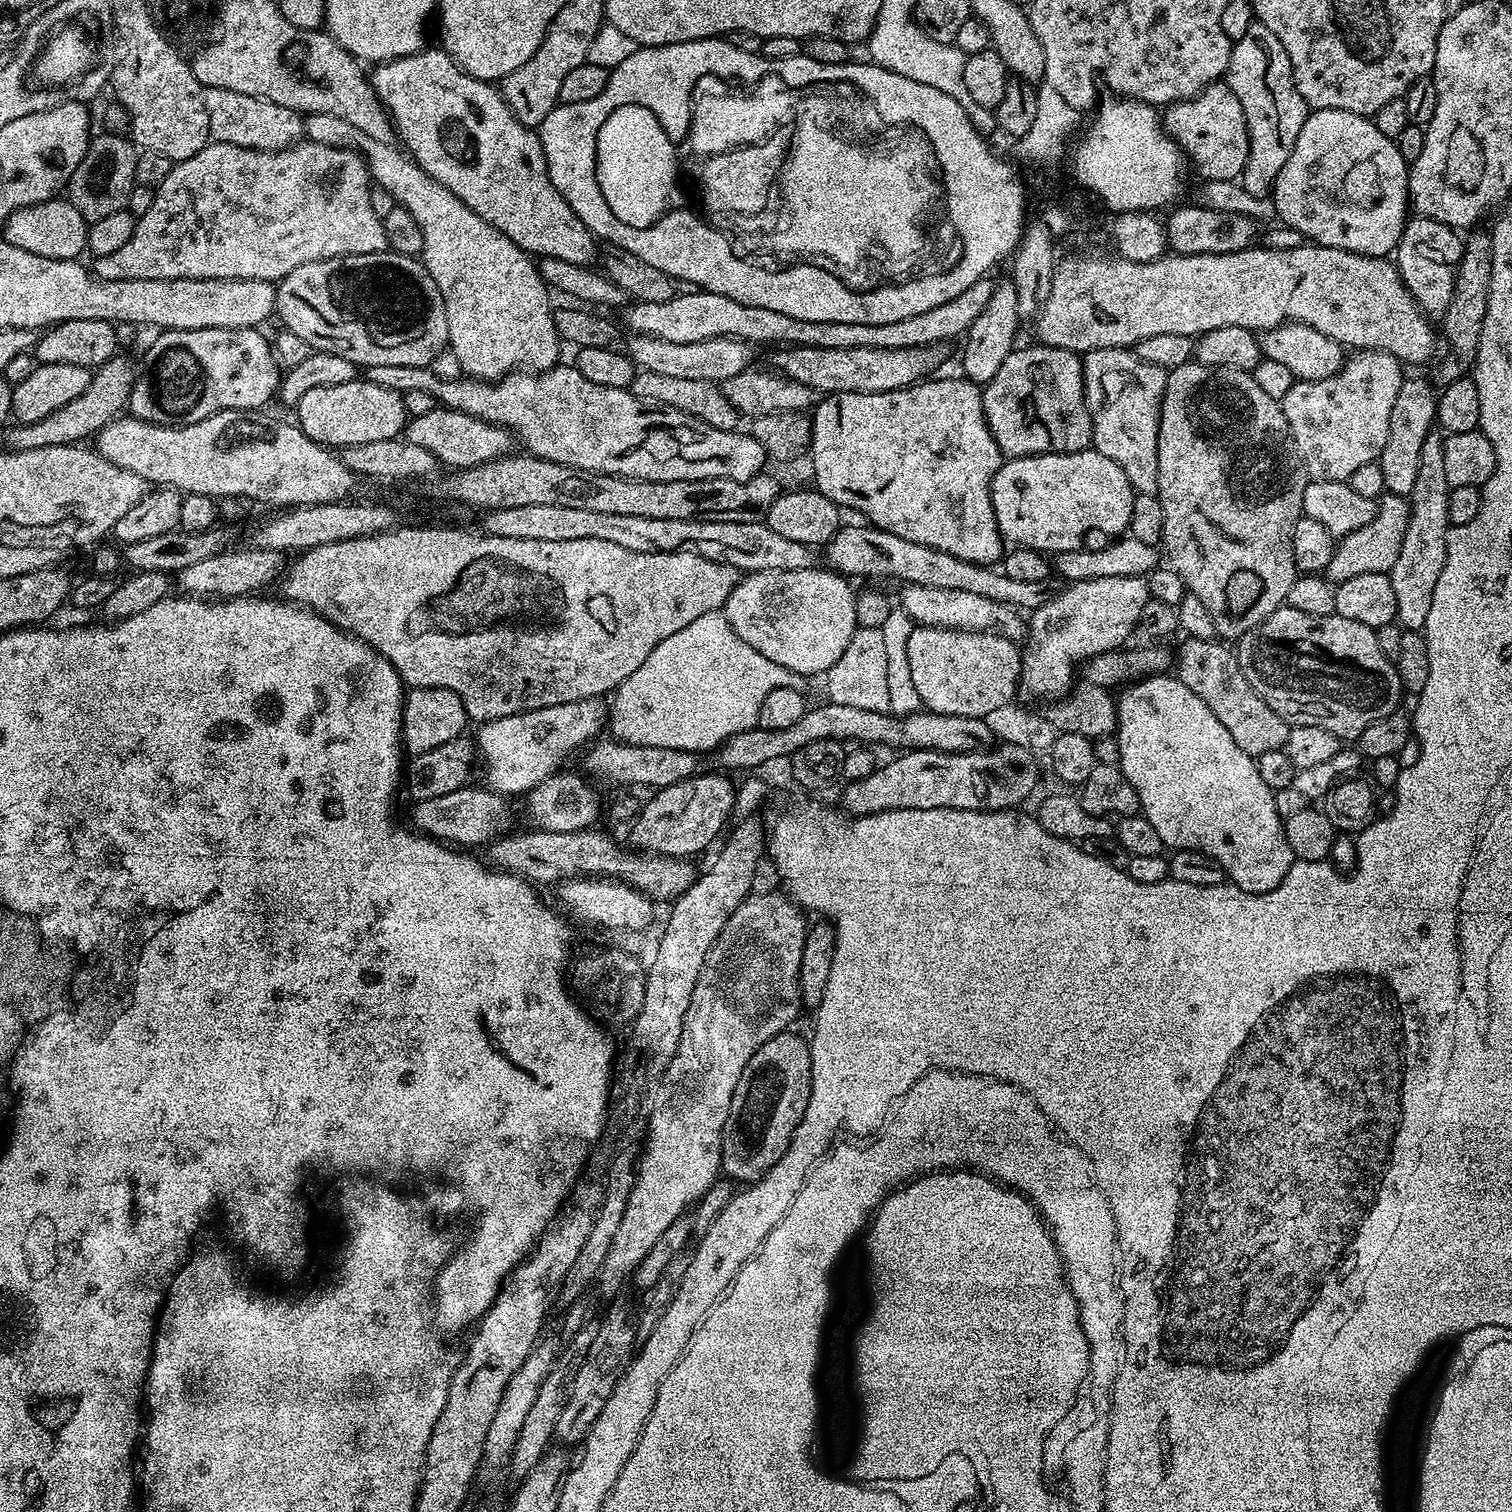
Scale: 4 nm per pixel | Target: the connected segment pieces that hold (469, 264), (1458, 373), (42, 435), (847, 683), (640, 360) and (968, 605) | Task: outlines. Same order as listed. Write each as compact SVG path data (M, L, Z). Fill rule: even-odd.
M313 112L305 115L303 122L304 136L316 144L359 152L375 186L388 190L397 205L407 210L414 222L418 222L424 235L422 263L442 294L450 350L458 357L461 373L465 377L491 382L517 370L539 374L557 367L559 360L556 359L560 356L562 341L556 330L554 304L548 301L550 289L540 276L537 261L529 253L510 242L502 230L494 230L490 222L482 222L482 218L478 218L478 214L474 214L466 202L450 194L442 182L430 178L430 174L418 167L407 151L401 150L395 143L374 142L370 134L362 134L362 130L358 130L358 126L350 126L346 118L334 118L330 114Z
M1473 233L1474 236L1465 241L1464 254L1456 269L1454 296L1442 317L1443 337L1445 334L1455 355L1444 359L1436 368L1434 378L1442 386L1463 377L1465 372L1463 372L1464 364L1461 360L1473 359L1478 342L1481 340L1482 322L1485 321L1486 306L1489 304L1490 282L1493 278L1493 252L1491 237L1487 233L1478 233Z
M115 356L98 369L93 371L90 386L78 398L68 402L63 408L56 410L41 422L18 424L16 428L9 427L6 431L5 444L11 451L38 449L42 446L79 443L82 438L88 439L99 432L108 421L115 419L126 407L132 383L135 380L135 367ZM121 410L121 412L119 412Z
M856 628L841 658L828 669L824 679L828 690L827 699L831 703L888 712L890 690L887 687L886 649L880 628Z
M635 334L629 335L629 337L626 351L637 369L654 374L673 376L673 378L691 378L702 382L723 382L726 378L734 378L734 374L746 371L753 363L753 345L746 340L735 340L733 336L706 338L706 342L666 342L666 338L637 336Z
M903 585L899 589L899 607L913 622L925 628L959 628L961 632L996 632L1008 640L1023 641L1026 620L1010 604L982 598L982 594L966 594L966 590L934 590L934 586Z

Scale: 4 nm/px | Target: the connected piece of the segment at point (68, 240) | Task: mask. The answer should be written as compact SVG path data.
M57 198L14 210L8 219L3 221L2 238L10 242L10 246L18 246L18 250L30 250L30 254L42 254L42 258L75 260L85 255L88 247L88 226L89 221L84 220L82 214L78 214L76 207L67 198Z

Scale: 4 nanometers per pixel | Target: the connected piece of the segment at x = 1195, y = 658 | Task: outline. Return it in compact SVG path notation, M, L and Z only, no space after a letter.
M1188 638L1183 642L1185 644L1181 646L1180 656L1178 652L1178 659L1174 664L1175 675L1191 692L1198 694L1198 698L1202 698L1202 702L1206 702L1206 706L1210 706L1210 710L1214 710L1214 718L1218 718L1218 722L1222 722L1222 726L1226 726L1230 738L1234 738L1234 742L1238 742L1239 748L1246 750L1246 754L1250 754L1253 758L1266 754L1266 750L1283 748L1290 725L1281 716L1274 714L1274 710L1270 710L1270 706L1266 706L1263 698L1252 689L1250 682L1246 682L1246 674L1242 674L1242 666L1238 662L1235 651L1227 643L1216 640Z

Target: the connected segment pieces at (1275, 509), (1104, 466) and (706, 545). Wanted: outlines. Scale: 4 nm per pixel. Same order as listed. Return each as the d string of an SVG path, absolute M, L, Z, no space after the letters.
M1195 362L1169 371L1164 407L1160 413L1160 430L1156 434L1156 492L1162 502L1162 552L1170 567L1182 574L1185 589L1197 596L1206 610L1210 610L1210 618L1214 618L1214 630L1221 641L1239 641L1241 636L1270 618L1270 614L1274 614L1274 610L1278 610L1287 601L1290 586L1294 586L1298 575L1292 545L1294 526L1304 510L1302 494L1306 494L1309 479L1308 471L1304 469L1304 459L1300 457L1292 432L1288 429L1286 414L1280 409L1280 401L1262 391L1258 382L1254 382L1252 373L1243 372L1240 368L1206 366Z
M1095 450L1008 458L1001 463L992 479L992 505L1000 535L1009 545L1033 548L1035 552L1045 554L1073 552L1085 543L1087 532L1123 533L1130 522L1133 495L1132 483L1126 478L1122 466L1118 466L1118 462L1110 462L1110 458Z
M510 506L509 508L493 508L485 511L483 531L490 536L501 536L502 538L534 538L534 542L571 542L574 538L602 538L602 542L614 542L618 546L623 546L625 550L635 550L638 554L654 554L655 552L698 552L702 558L710 558L719 564L729 564L739 568L741 573L765 572L766 570L802 570L813 567L813 549L802 542L794 542L790 538L782 538L782 534L770 530L766 522L706 522L705 520L683 520L682 518L641 518L631 514L601 514L595 510L581 510L574 506Z

